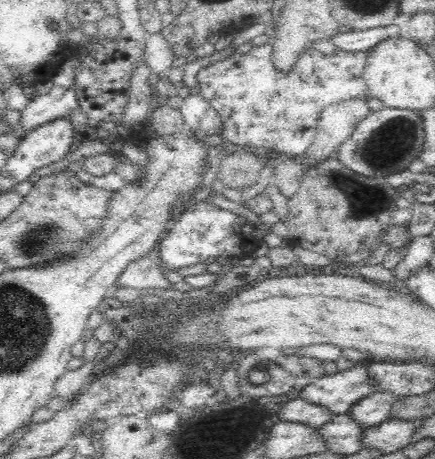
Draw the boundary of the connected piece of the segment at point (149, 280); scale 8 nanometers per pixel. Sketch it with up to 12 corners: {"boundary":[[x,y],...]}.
{"boundary":[[133,260],[118,283],[130,288],[170,288],[155,260]]}

